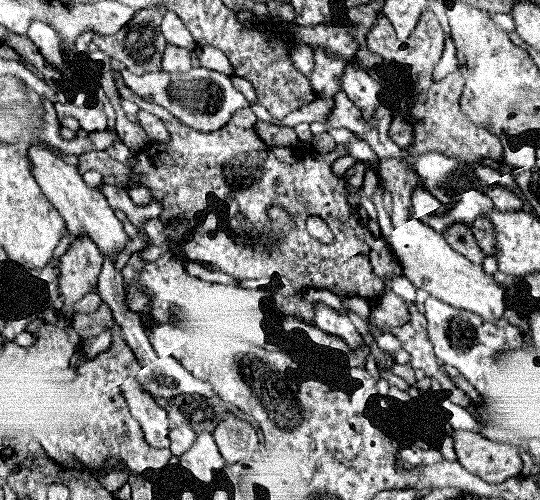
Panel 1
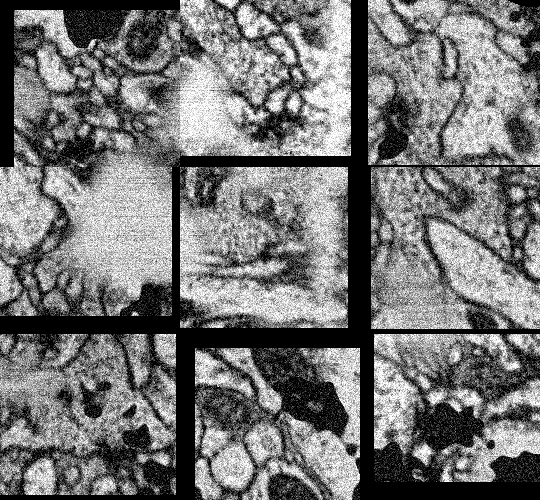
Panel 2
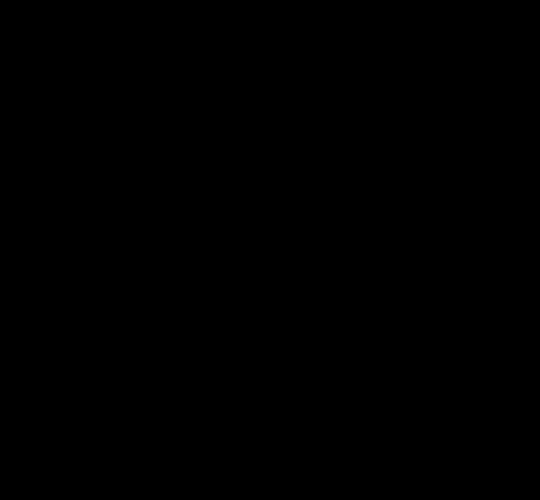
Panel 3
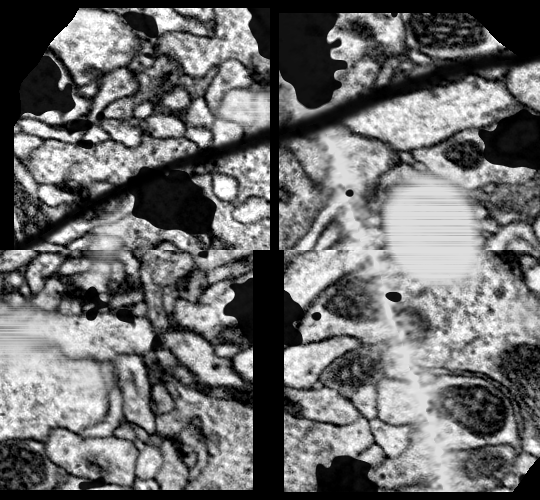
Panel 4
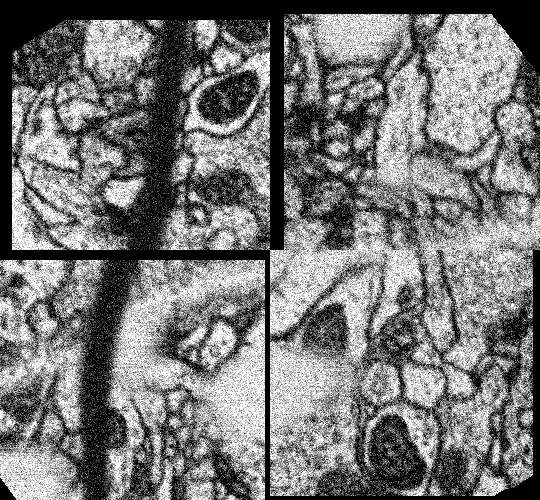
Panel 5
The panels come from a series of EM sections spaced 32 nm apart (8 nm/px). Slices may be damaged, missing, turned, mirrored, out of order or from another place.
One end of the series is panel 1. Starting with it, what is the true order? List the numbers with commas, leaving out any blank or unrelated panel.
1, 5, 4, 2

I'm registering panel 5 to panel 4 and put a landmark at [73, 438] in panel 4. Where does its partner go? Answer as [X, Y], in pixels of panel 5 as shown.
[501, 127]

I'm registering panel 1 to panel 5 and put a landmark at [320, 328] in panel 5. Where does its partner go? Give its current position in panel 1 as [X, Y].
[255, 361]

